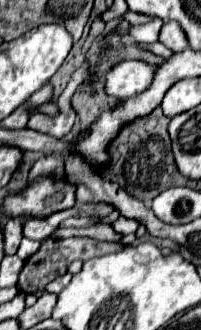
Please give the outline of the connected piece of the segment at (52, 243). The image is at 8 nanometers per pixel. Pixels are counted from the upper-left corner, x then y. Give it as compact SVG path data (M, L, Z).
M49 236L45 240L41 240L41 248L31 258L25 260L25 266L19 272L17 288L23 294L41 294L45 290L45 286L59 276L59 272L63 272L63 274L67 272L67 268L73 260L89 260L95 256L119 252L123 248L127 248L127 246L121 242L99 242L93 238L53 238L53 236Z

